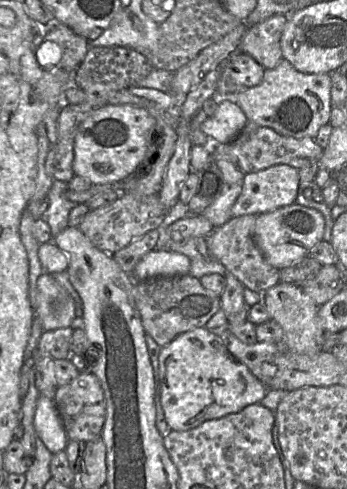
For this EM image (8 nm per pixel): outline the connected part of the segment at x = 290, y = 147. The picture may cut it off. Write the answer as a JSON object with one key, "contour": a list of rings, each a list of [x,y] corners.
{"contour":[[[248,122],[240,134],[229,143],[216,144],[214,155],[238,165],[244,173],[257,172],[278,164],[287,164],[300,169],[310,162],[319,162],[323,149],[310,137],[294,138],[284,136],[273,129]]]}

